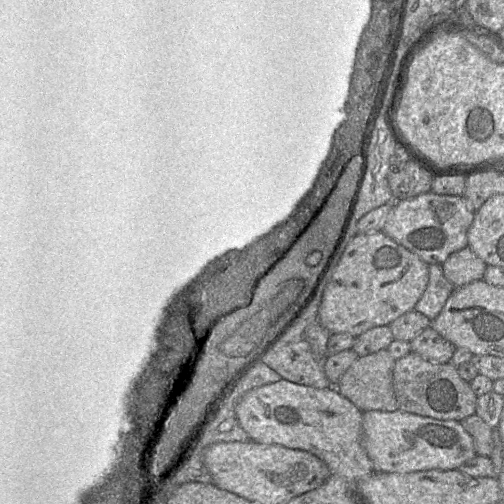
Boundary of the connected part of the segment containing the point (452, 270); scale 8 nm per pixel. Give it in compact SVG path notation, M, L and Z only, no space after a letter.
M469 246L452 253L441 265L446 279L455 288L483 279L487 267Z

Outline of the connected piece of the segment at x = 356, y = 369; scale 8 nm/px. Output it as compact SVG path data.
M387 349L358 357L342 375L336 389L363 412L371 410L396 411L398 410L398 403L393 389L394 364L395 359Z

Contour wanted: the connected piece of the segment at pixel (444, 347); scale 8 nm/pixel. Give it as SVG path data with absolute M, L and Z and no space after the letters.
M427 327L410 341L411 351L435 363L448 363L455 347L432 327Z

